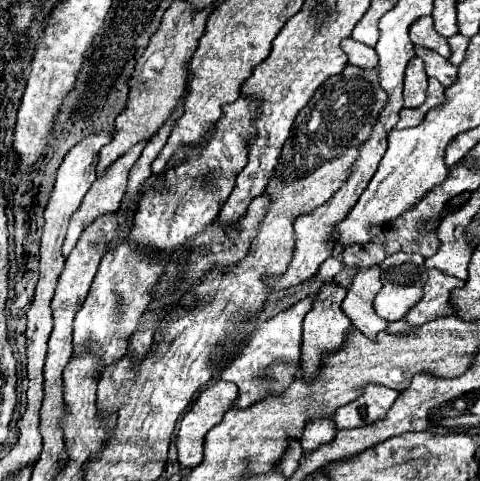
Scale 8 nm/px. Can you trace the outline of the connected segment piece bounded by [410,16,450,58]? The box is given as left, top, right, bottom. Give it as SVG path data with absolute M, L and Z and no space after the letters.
M422 16L410 26L410 40L418 46L424 46L424 48L430 48L430 50L438 52L444 58L450 58L450 46L446 42L446 38L440 36L434 30L434 24L432 24L430 16Z

